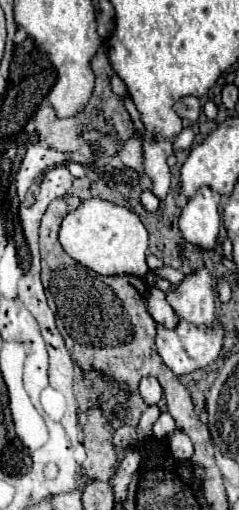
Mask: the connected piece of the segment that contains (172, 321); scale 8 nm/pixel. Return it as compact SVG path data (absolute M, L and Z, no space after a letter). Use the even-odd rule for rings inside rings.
M151 290L149 294L149 300L147 300L147 308L149 308L149 314L153 316L153 320L169 330L177 328L179 324L179 316L177 312L169 306L167 298L165 298L165 292L163 290Z

